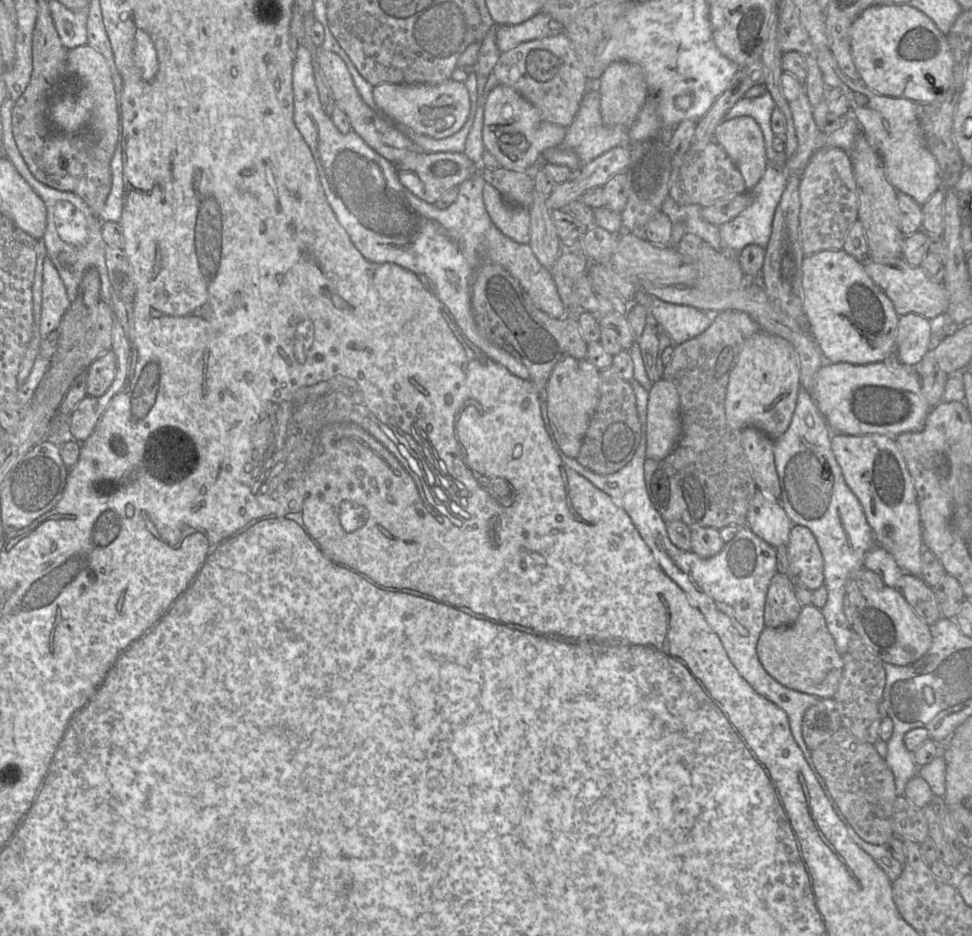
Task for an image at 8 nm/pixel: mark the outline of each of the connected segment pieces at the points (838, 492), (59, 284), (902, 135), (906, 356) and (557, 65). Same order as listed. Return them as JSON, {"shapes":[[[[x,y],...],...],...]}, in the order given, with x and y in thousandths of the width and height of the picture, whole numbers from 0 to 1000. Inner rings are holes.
{"shapes":[[[[823,413],[814,452],[808,463],[796,471],[795,484],[802,516],[800,535],[817,561],[828,562],[836,569],[845,589],[848,599],[848,626],[852,634],[851,643],[845,654],[862,697],[867,700],[872,693],[874,684],[880,681],[868,655],[870,625],[872,620],[888,607],[891,591],[902,581],[902,578],[885,535],[870,517],[856,483],[855,463],[833,421]]],[[[48,274],[44,281],[42,362],[46,362],[53,354],[61,351],[72,325],[67,304],[56,282]]],[[[854,50],[841,53],[841,66],[851,94],[862,94],[871,105],[876,123],[882,128],[894,154],[905,166],[913,190],[926,206],[937,209],[948,220],[968,201],[963,170],[952,154],[942,122],[942,110],[929,104],[916,104],[878,87],[864,75]]],[[[944,335],[925,338],[921,378],[924,387],[940,392],[959,371],[957,343]]],[[[580,33],[563,41],[538,45],[517,56],[506,79],[513,89],[529,95],[551,113],[562,129],[581,137],[588,132],[605,96],[605,84]]]]}

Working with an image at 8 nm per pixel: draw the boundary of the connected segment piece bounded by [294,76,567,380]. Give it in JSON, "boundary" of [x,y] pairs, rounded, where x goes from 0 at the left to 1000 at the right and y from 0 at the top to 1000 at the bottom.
{"boundary":[[[323,81],[321,90],[314,92],[314,101],[302,100],[302,131],[321,162],[328,193],[338,219],[373,275],[383,281],[405,281],[429,295],[437,295],[440,298],[437,306],[458,327],[479,362],[528,401],[544,406],[542,393],[523,376],[503,366],[491,350],[484,316],[484,304],[490,285],[495,280],[516,284],[534,300],[549,325],[566,339],[579,340],[583,337],[583,331],[574,314],[568,291],[557,283],[546,264],[519,251],[505,235],[497,216],[496,204],[500,194],[495,188],[495,182],[470,200],[470,213],[461,222],[451,223],[437,216],[413,197],[409,187],[412,182],[382,159],[366,141],[361,139],[353,143],[347,138],[341,125],[331,116]]]}

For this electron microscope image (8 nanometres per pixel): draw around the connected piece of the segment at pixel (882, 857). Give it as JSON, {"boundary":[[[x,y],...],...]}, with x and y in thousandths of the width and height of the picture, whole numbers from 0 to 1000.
{"boundary":[[[856,859],[863,875],[869,881],[876,896],[896,915],[900,922],[912,934],[914,939],[919,943],[927,935],[930,923],[921,918],[910,903],[900,903],[886,896],[866,870],[861,859]]]}

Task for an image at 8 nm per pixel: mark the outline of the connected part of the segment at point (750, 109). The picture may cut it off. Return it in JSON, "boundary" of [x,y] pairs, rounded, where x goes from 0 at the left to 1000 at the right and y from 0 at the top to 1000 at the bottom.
{"boundary":[[[787,97],[780,104],[762,105],[745,123],[743,129],[761,124],[772,124],[781,132],[786,146],[789,174],[799,169],[794,157],[797,146],[793,137],[793,122],[798,112],[791,98]]]}

